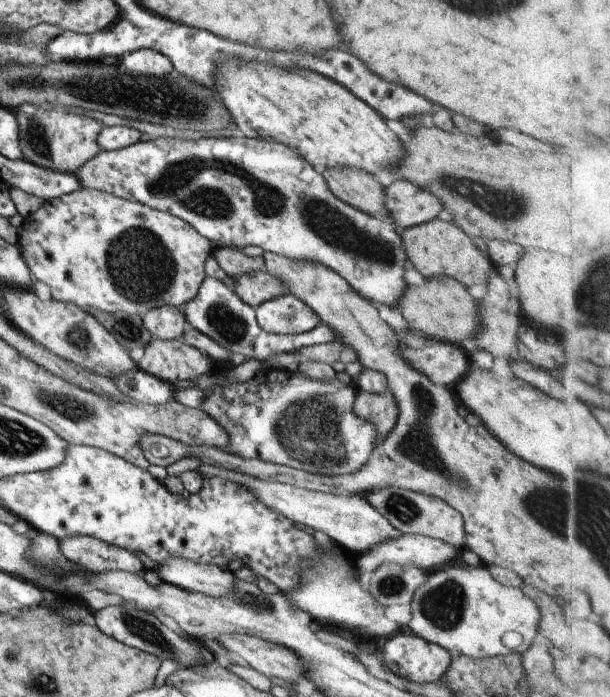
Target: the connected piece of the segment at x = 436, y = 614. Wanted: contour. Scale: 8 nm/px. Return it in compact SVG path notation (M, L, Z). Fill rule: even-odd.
M482 564L475 567L448 565L427 572L423 584L415 588L409 608L411 617L406 626L410 628L412 634L445 648L451 657L463 655L473 659L483 659L502 657L511 652L522 655L536 639L539 639L537 623L540 611L536 603L523 595L521 589L511 585L505 586L491 578L486 566Z

